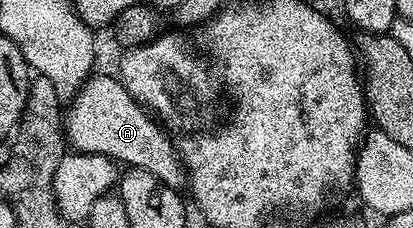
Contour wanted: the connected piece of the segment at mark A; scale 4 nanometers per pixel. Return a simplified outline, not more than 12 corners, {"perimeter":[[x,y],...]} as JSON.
{"perimeter":[[94,74],[65,109],[75,152],[187,183],[167,129],[117,75]]}

